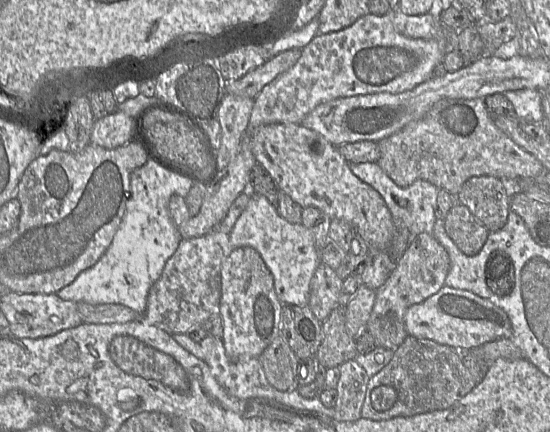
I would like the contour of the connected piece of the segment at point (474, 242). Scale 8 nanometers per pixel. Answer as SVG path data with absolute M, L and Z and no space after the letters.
M455 203L444 221L447 235L460 251L467 256L481 251L490 232L466 206Z

